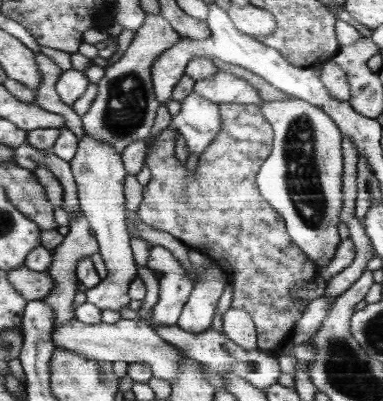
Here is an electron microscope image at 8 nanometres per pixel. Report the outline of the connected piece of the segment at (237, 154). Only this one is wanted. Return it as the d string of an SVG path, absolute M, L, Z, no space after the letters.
M222 103L220 105L220 111L223 121L223 130L221 131L221 134L218 135L217 139L206 147L203 153L199 155L199 162L195 166L195 169L189 169L177 159L176 134L174 134L174 131L171 131L170 128L164 129L162 133L158 133L158 137L149 143L146 150L145 162L146 167L151 171L151 178L149 180L150 182L144 186L143 199L137 209L137 214L138 217L151 228L169 233L180 239L180 241L190 247L190 249L198 250L208 255L208 257L214 261L214 264L225 273L228 279L230 279L230 284L233 285L233 287L231 287L233 289L231 307L248 313L253 319L253 322L255 323L255 331L257 332L256 348L263 351L265 349L274 349L274 347L280 347L280 345L288 339L292 327L296 325L296 322L302 317L306 306L310 303L310 301L305 301L305 299L293 299L292 287L294 284L312 281L312 279L314 279L314 273L316 273L316 263L314 263L313 260L293 242L285 227L285 219L282 219L282 216L272 207L272 205L266 202L266 199L264 199L260 193L260 187L258 187L257 184L257 175L261 166L264 165L265 159L272 153L274 135L272 125L265 119L265 116L261 113L260 107L256 104Z

